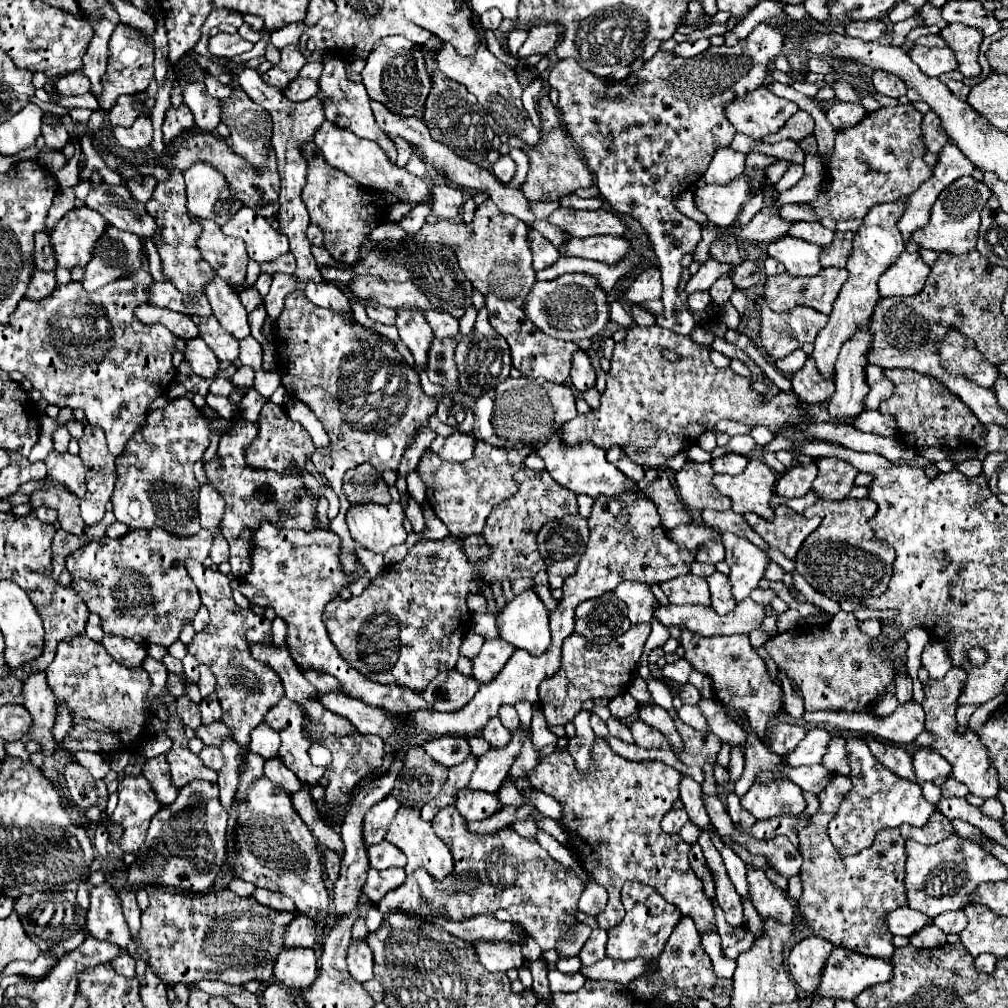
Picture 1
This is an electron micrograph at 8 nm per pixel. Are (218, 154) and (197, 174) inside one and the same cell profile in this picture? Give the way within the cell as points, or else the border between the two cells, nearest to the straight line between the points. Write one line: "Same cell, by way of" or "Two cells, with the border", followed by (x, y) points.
Two cells, with the border (183, 172), (196, 163), (210, 163), (212, 167), (219, 171), (221, 176), (225, 177), (225, 182), (229, 183), (229, 190), (233, 195)

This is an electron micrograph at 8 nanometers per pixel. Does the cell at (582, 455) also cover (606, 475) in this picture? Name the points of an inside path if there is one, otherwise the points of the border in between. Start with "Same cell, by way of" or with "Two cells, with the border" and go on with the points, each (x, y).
Same cell, by way of (607, 473)

